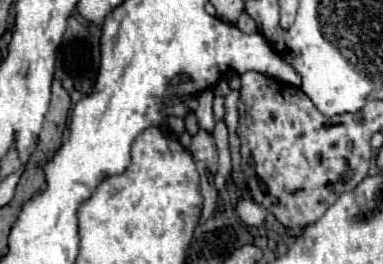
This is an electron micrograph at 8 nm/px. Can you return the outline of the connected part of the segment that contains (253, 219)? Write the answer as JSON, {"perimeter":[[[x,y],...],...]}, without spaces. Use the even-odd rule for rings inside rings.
{"perimeter":[[[240,199],[236,211],[238,211],[240,219],[250,227],[258,227],[266,221],[266,209],[262,205],[254,203],[252,199]]]}

